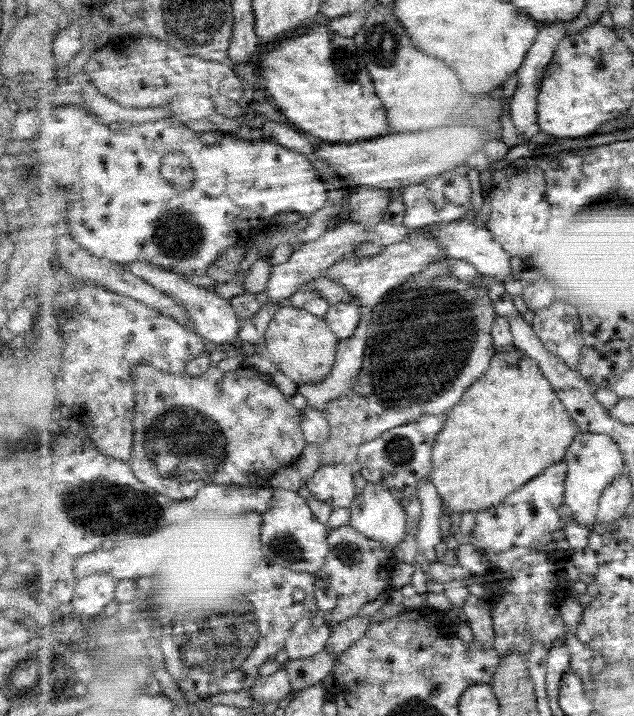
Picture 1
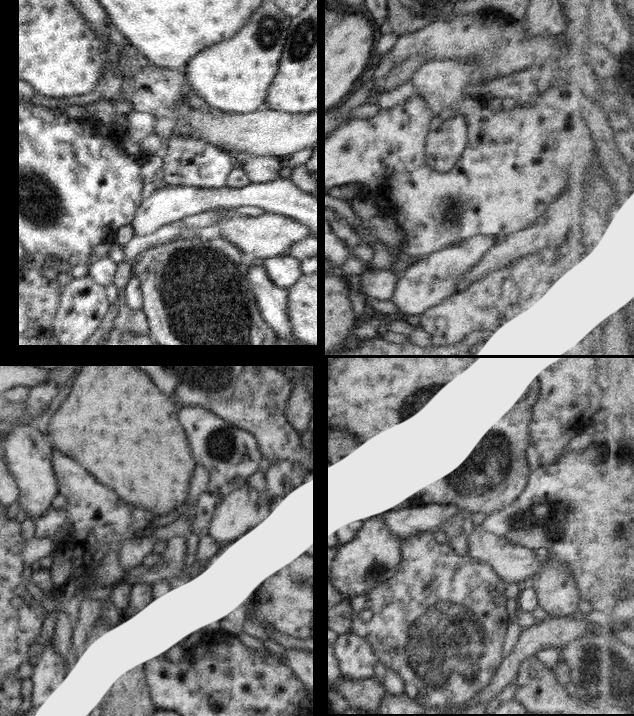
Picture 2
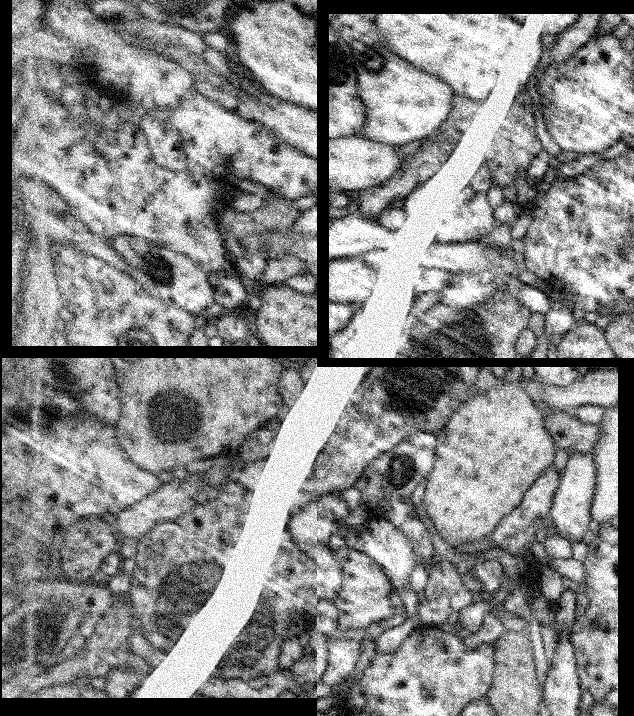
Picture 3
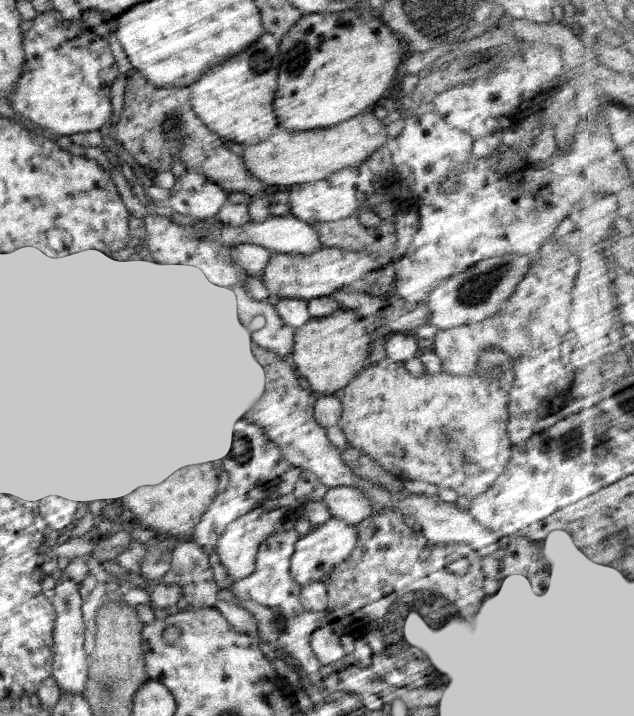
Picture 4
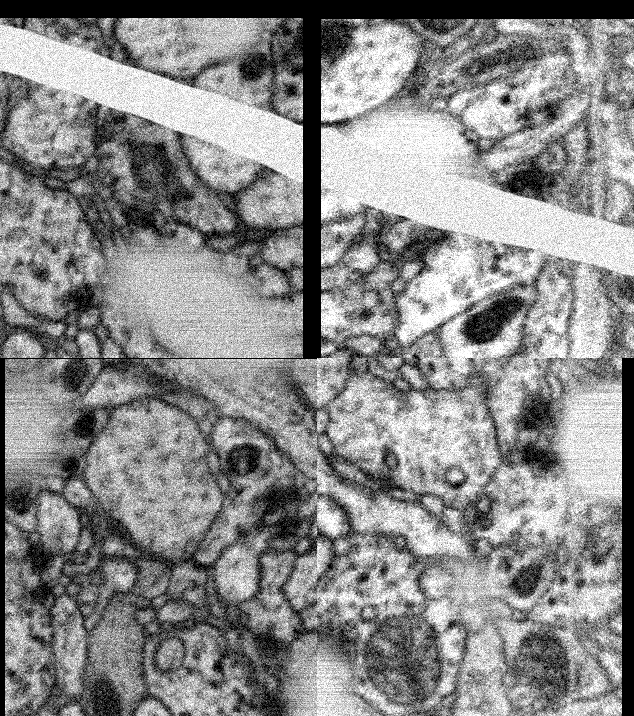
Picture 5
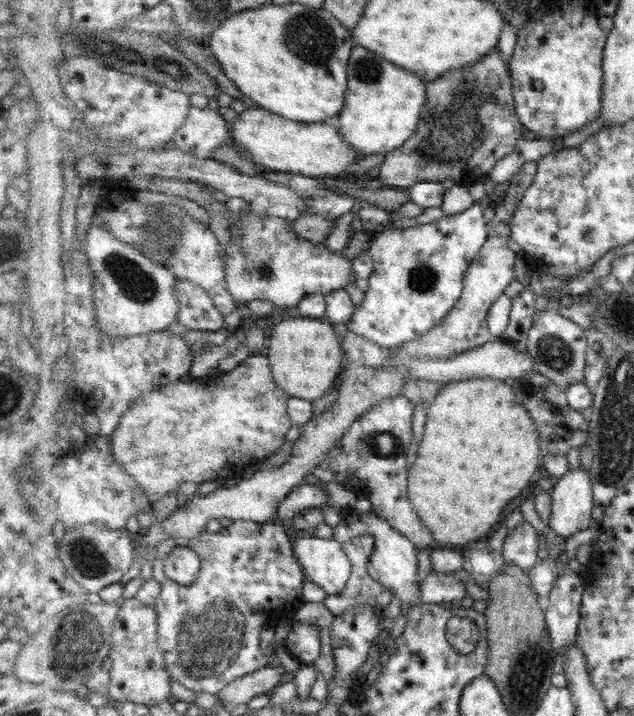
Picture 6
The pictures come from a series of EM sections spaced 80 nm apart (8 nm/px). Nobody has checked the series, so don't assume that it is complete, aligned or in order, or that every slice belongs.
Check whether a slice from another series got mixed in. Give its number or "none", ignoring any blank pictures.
none

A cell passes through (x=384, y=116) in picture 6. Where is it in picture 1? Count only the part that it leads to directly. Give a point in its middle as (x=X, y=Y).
(x=420, y=92)

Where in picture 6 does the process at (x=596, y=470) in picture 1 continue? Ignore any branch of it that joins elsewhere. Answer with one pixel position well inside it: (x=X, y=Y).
(x=573, y=498)

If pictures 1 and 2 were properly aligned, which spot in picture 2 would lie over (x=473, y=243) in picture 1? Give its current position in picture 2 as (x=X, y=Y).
(x=160, y=208)

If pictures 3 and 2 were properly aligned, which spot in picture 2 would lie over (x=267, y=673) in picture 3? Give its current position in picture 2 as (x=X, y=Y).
(x=414, y=697)

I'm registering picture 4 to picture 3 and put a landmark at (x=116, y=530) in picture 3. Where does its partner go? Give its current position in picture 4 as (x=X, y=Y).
(x=505, y=556)

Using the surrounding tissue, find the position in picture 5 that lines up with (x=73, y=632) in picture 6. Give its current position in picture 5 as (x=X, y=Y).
(x=543, y=647)

